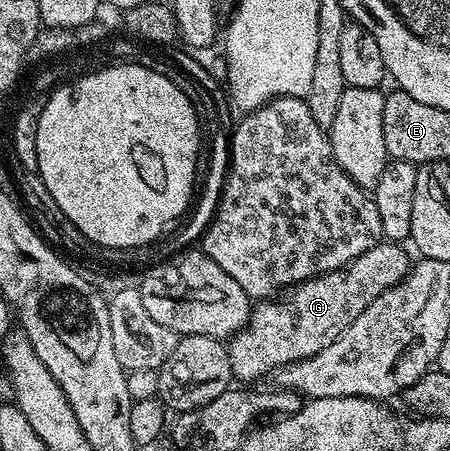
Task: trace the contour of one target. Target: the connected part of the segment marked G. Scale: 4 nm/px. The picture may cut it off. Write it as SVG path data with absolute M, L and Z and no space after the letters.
M379 242L351 264L296 284L277 298L255 303L250 321L228 340L234 380L258 380L292 362L318 356L324 346L332 346L384 290L396 286L409 274L412 259L402 248L405 247L398 242Z

